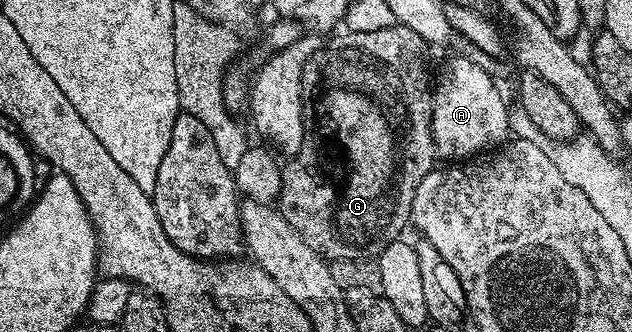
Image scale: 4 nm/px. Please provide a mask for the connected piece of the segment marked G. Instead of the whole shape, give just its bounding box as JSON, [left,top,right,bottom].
[278,25,438,262]

